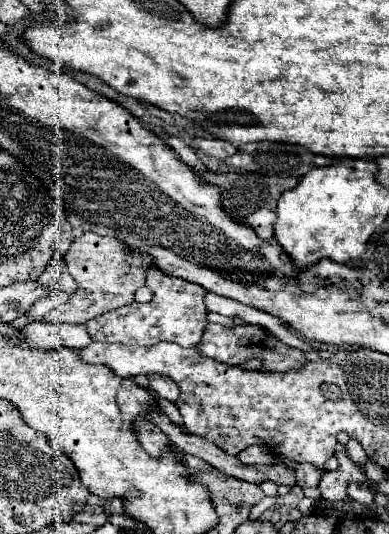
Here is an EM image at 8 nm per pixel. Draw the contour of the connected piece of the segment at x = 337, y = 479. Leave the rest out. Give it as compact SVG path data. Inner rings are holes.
M336 445L336 457L340 461L340 467L336 471L326 471L318 483L318 489L322 497L326 497L326 501L342 501L346 497L346 485L350 481L360 481L360 483L368 481L364 469L356 467L346 457L342 445Z

